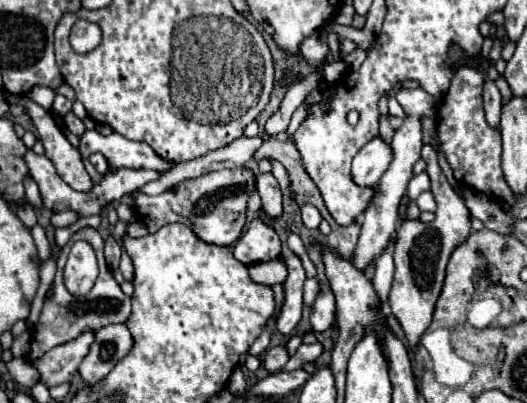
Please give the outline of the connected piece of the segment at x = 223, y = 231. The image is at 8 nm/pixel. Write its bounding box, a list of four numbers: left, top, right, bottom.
[136,167,256,247]

